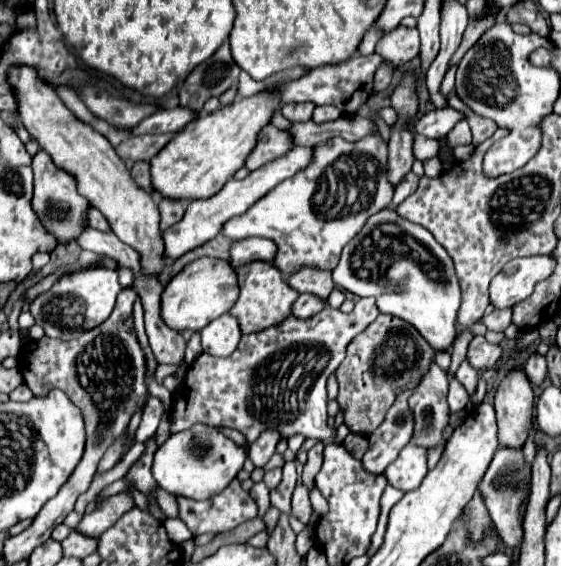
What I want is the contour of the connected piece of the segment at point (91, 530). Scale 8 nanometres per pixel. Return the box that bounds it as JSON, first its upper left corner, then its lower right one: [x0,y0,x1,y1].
[77,493,135,537]

